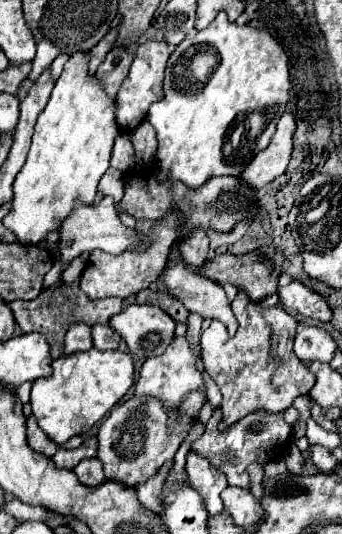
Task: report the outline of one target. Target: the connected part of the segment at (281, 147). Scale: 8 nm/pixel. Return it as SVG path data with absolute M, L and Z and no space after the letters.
M284 112L282 118L278 120L276 134L272 136L272 142L268 148L258 152L254 160L246 166L242 172L242 178L252 186L252 188L262 188L276 180L284 170L288 168L290 156L292 156L292 136L296 130L294 116L290 112Z

